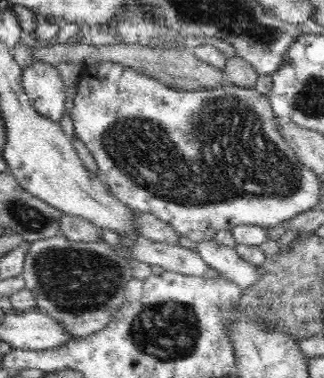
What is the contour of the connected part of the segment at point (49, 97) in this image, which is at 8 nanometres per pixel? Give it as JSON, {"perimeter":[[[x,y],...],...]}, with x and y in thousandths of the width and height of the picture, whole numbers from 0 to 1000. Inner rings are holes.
{"perimeter":[[[130,164],[99,169],[71,185],[68,225],[117,302],[179,328],[201,302],[204,233],[176,180]]]}

